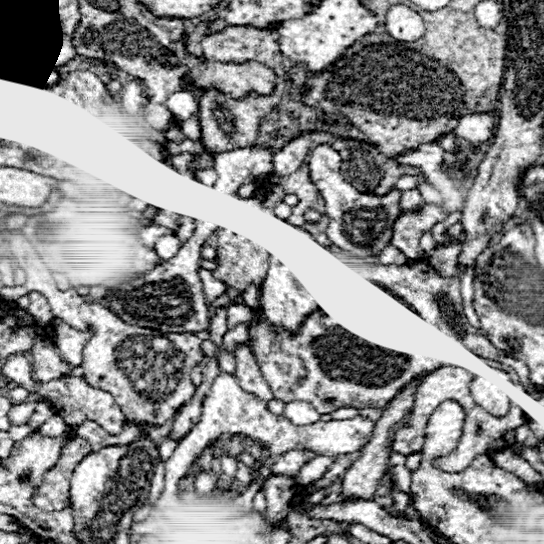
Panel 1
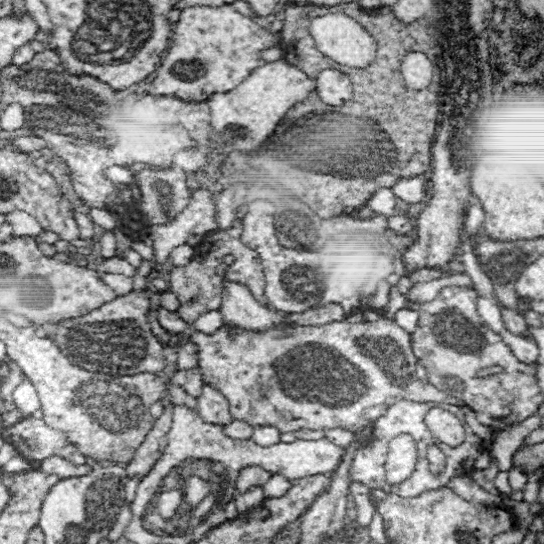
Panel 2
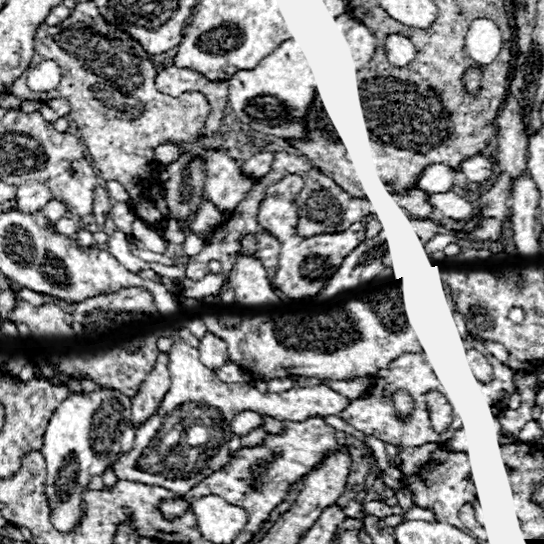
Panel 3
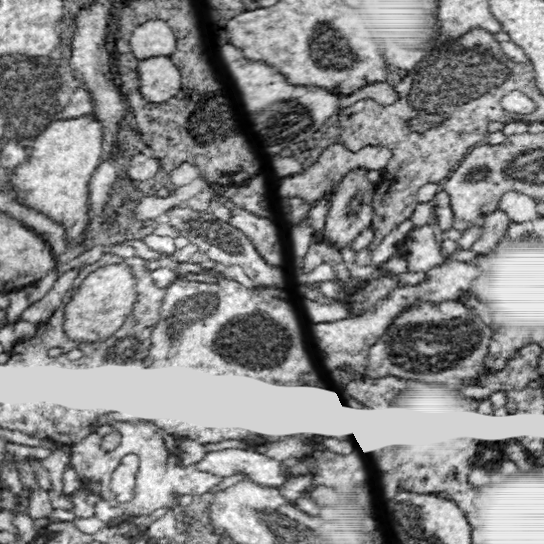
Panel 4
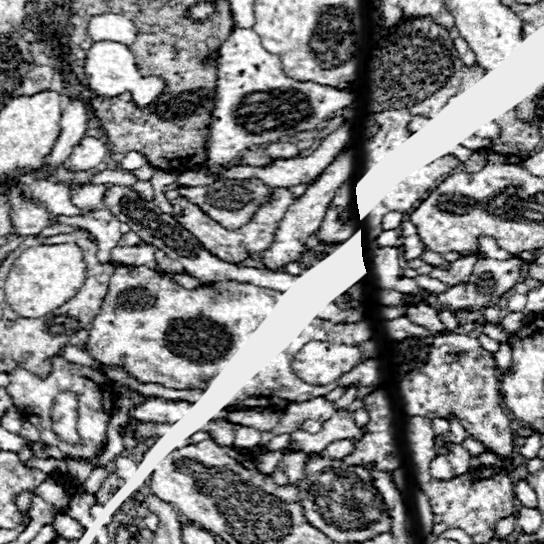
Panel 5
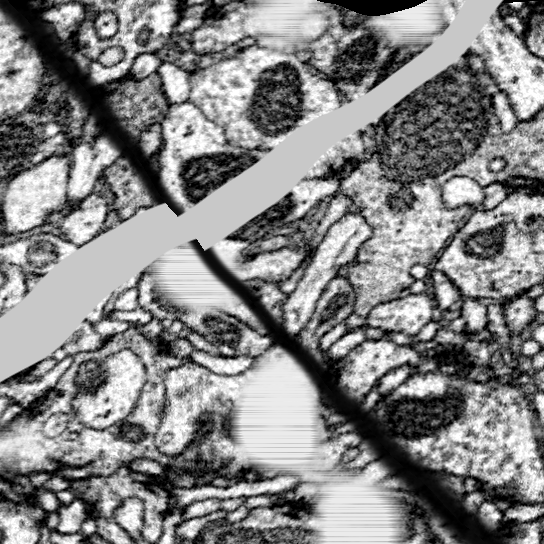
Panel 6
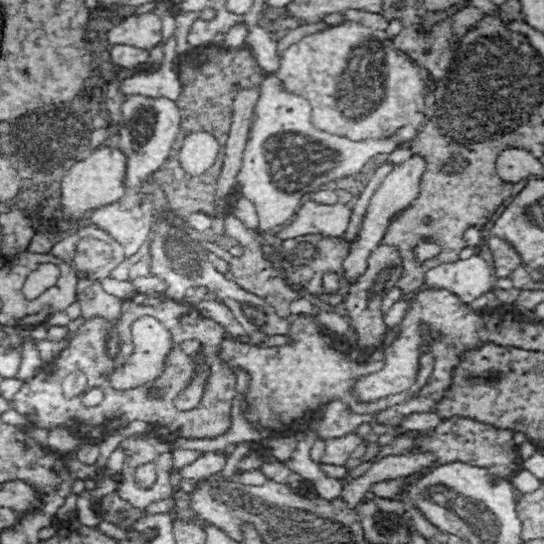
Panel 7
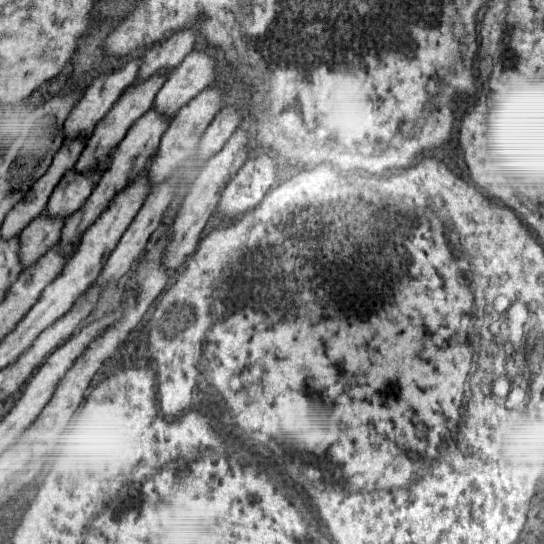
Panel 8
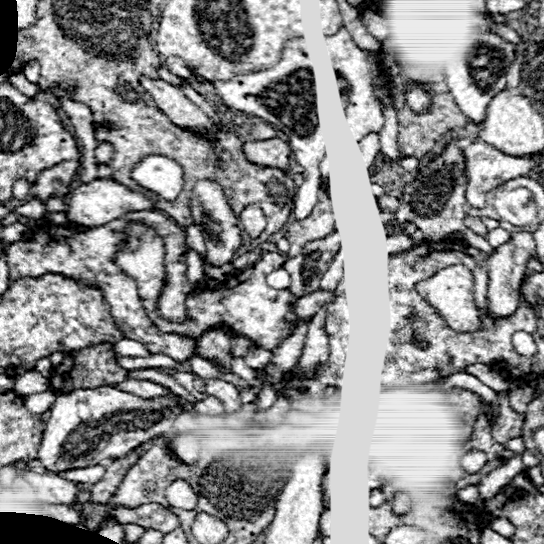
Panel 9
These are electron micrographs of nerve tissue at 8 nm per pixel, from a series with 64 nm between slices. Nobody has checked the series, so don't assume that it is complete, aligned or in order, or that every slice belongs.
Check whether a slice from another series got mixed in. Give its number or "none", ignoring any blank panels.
8

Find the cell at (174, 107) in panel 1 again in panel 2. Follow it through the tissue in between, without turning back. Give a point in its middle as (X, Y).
(118, 176)

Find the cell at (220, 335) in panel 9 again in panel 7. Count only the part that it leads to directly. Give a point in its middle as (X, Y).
(339, 420)

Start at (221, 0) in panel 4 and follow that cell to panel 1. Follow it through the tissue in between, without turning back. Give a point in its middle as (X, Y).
(402, 94)

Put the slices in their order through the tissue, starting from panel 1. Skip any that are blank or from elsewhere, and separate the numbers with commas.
1, 2, 3, 4, 5, 6, 7, 9

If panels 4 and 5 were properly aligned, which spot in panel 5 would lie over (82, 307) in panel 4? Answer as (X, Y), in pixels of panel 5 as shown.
(22, 276)

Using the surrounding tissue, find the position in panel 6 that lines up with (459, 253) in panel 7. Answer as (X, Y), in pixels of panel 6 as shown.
(405, 287)

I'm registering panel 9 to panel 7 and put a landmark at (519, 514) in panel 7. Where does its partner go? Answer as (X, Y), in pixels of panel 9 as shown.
(41, 435)

